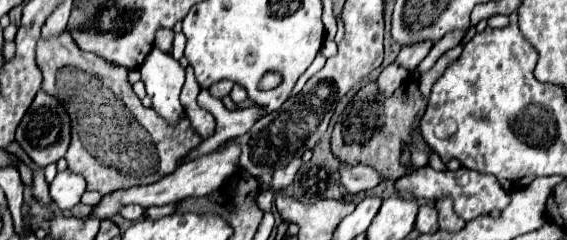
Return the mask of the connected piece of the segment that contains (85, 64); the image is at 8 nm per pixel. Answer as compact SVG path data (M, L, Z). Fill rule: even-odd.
M67 32L49 40L39 38L35 60L43 74L41 90L47 94L57 96L55 78L57 72L65 66L77 68L97 78L109 92L113 92L105 94L105 98L89 100L91 104L87 106L87 130L71 130L71 146L65 160L71 172L85 176L87 190L97 190L107 196L117 190L153 184L173 172L181 160L203 142L187 116L179 124L169 124L165 118L157 116L153 108L145 108L127 82L127 68L115 68L105 64L105 60L99 56L81 52ZM97 100L101 104L97 104Z

